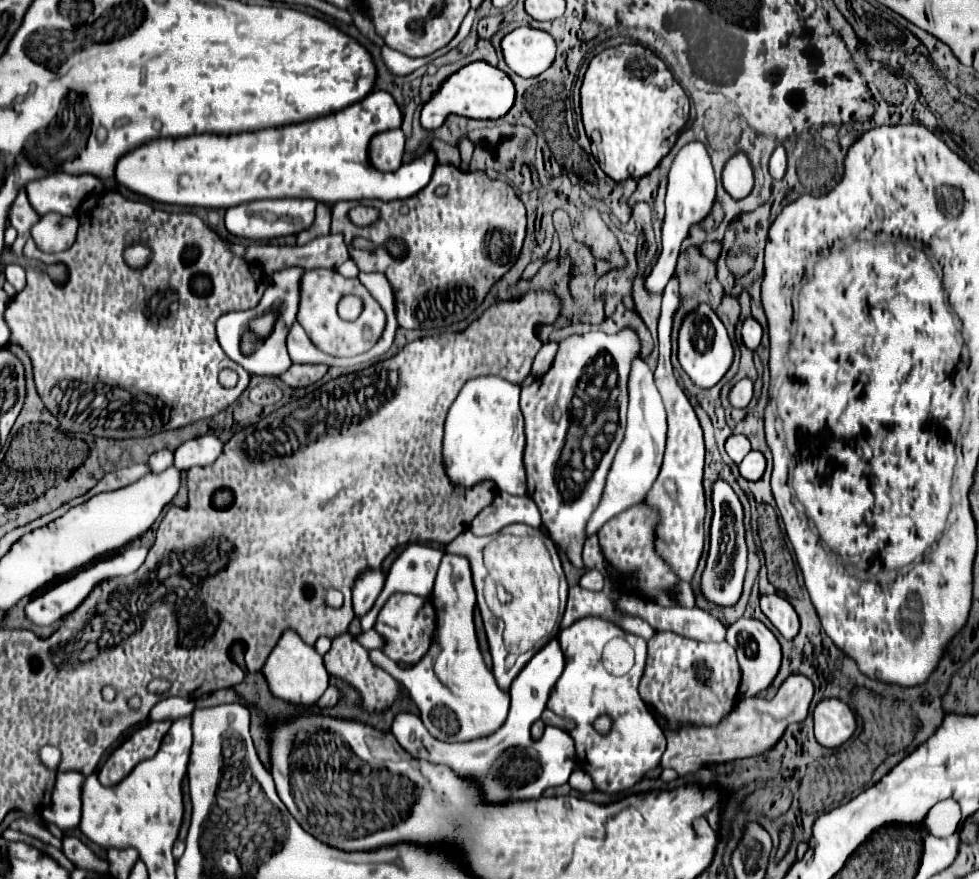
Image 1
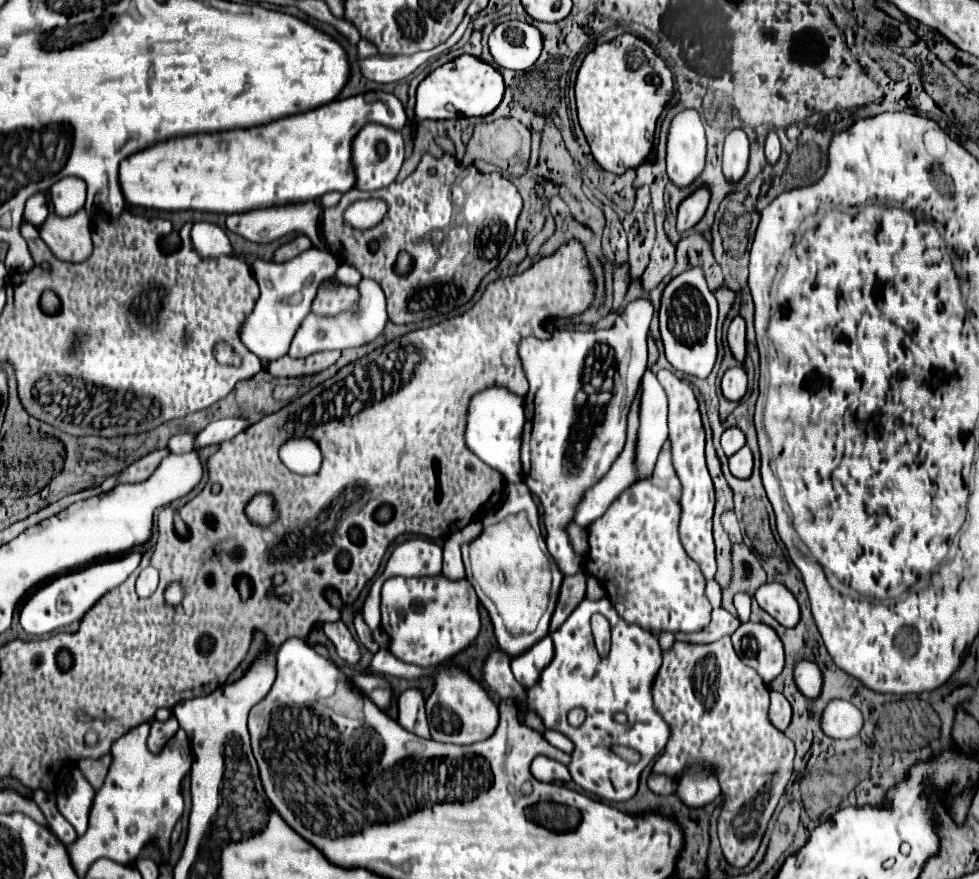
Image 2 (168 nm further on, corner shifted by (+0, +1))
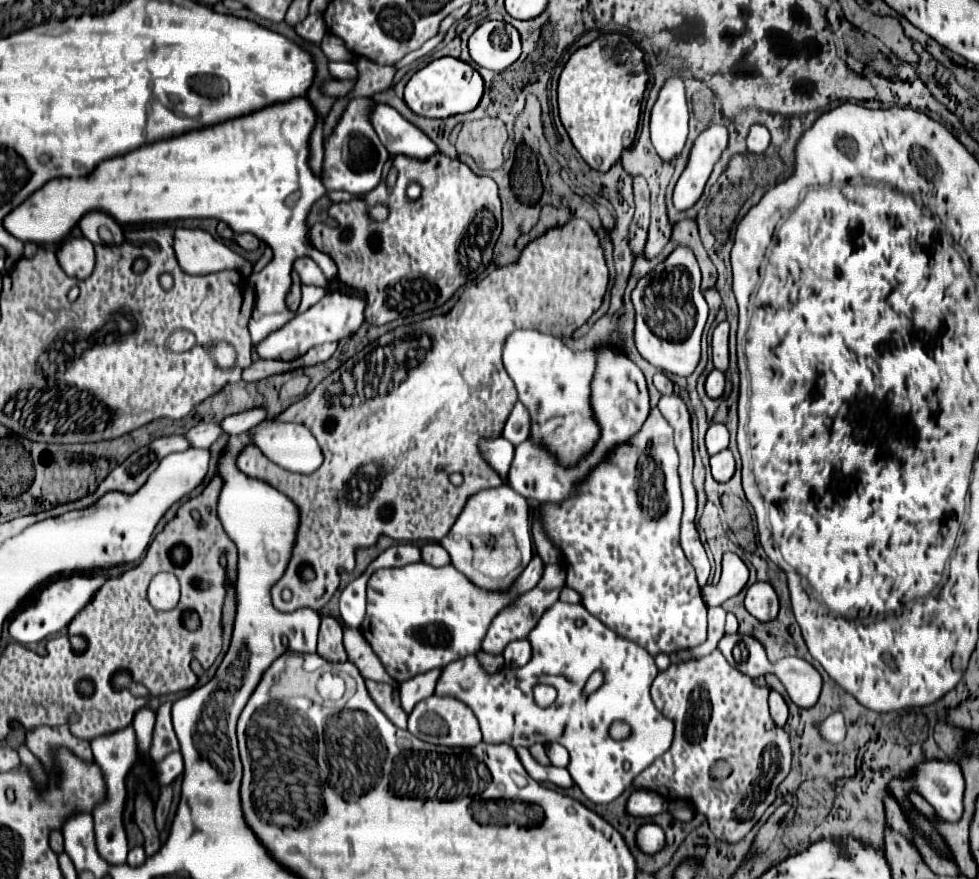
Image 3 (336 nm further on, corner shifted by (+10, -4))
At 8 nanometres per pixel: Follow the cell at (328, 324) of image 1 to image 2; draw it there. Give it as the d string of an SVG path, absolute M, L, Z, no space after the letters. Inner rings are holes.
M321 286L313 302L313 312L319 316L333 316L343 310L353 310L357 296L359 292L355 286Z

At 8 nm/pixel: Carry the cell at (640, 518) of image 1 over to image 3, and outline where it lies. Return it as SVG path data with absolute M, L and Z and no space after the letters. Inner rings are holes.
M653 407L639 437L635 437L635 445L631 445L631 449L615 449L611 461L603 467L599 465L599 469L587 477L587 485L583 485L583 493L579 493L575 501L567 501L567 505L541 505L535 511L535 517L543 513L547 531L563 545L567 587L581 595L581 605L611 631L635 641L651 655L689 649L707 637L707 607L701 599L701 587L679 547L681 489L677 463L673 429L659 409Z

